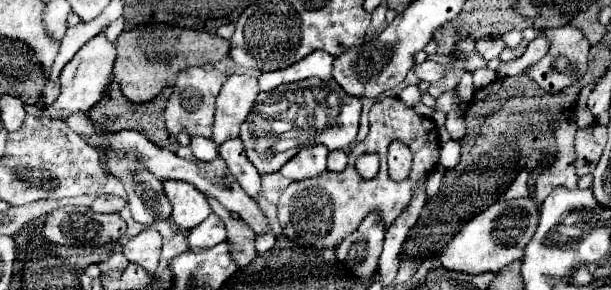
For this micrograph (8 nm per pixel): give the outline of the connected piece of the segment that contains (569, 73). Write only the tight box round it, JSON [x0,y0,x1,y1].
[524,26,590,92]

